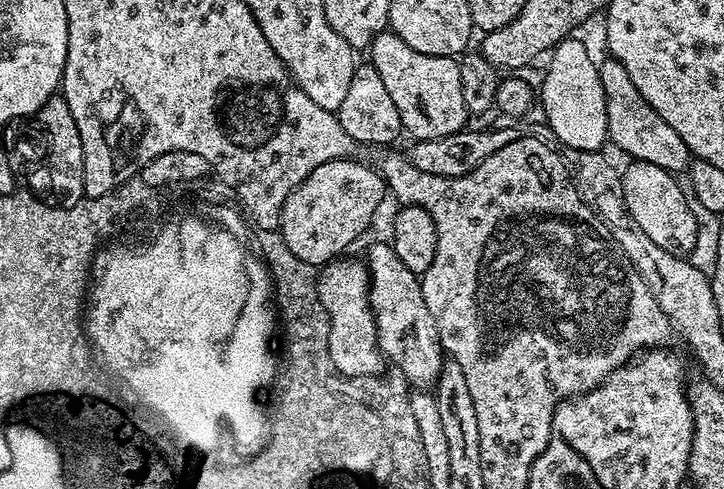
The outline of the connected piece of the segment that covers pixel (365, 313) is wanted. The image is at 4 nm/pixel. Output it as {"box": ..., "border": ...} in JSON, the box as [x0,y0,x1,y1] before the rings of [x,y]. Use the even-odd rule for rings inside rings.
{"box":[315,258,382,376],"border":[[[337,258],[323,265],[321,274],[315,281],[316,293],[328,315],[328,353],[336,371],[343,376],[374,376],[381,371],[382,353],[376,342],[376,319],[368,307],[368,269],[363,263],[349,258]]]}

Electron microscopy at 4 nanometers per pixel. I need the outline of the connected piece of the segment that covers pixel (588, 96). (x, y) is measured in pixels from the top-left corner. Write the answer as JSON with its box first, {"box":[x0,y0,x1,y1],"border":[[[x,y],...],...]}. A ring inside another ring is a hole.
{"box":[538,38,606,144],"border":[[[577,38],[562,41],[552,49],[547,57],[548,69],[544,81],[538,84],[538,104],[544,107],[544,116],[552,127],[552,132],[568,144],[572,140],[572,124],[597,124],[606,122],[606,98],[602,90],[602,78],[597,61],[592,61],[588,48]]]}

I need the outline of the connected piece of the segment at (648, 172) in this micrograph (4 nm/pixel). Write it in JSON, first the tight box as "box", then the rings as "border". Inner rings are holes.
{"box":[623,160,698,257],"border":[[[632,160],[629,168],[623,169],[624,197],[626,206],[642,226],[642,231],[654,241],[662,250],[670,250],[670,254],[687,257],[694,249],[698,226],[695,225],[693,211],[689,211],[685,198],[681,195],[676,176],[662,170],[662,166],[654,166],[649,160]]]}

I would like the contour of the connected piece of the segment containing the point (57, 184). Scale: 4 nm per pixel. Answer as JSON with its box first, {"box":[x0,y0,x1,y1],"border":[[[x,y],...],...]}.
{"box":[2,95,85,207],"border":[[[63,95],[53,96],[33,116],[12,121],[3,129],[2,136],[2,154],[12,168],[13,177],[34,196],[50,207],[73,206],[85,197],[82,138]]]}

